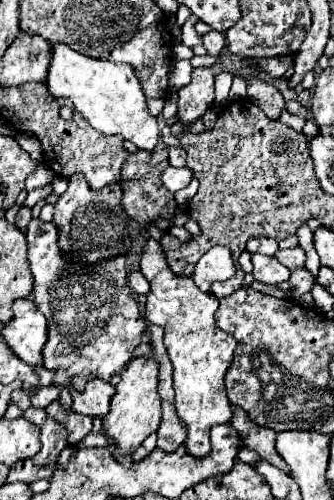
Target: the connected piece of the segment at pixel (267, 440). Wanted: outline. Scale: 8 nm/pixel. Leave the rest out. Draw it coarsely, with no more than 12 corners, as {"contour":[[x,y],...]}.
{"contour":[[257,425],[243,443],[261,459],[289,473],[275,451],[275,431]]}

